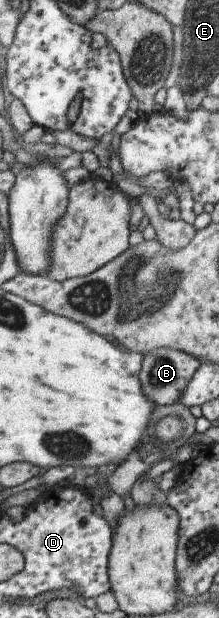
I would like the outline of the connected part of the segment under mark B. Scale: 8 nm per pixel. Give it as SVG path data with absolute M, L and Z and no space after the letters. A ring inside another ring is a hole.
M159 347L145 353L139 370L139 382L147 395L157 405L176 402L198 368L198 361L182 351Z

